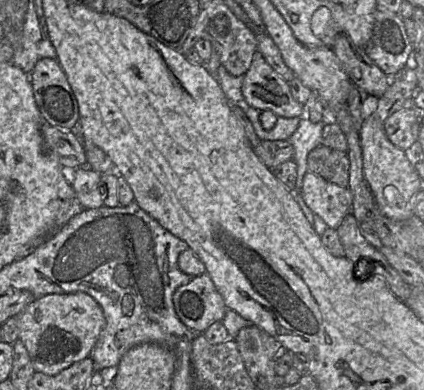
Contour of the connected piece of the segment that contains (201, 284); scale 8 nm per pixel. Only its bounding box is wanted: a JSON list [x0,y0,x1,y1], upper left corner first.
[173,272,228,333]

